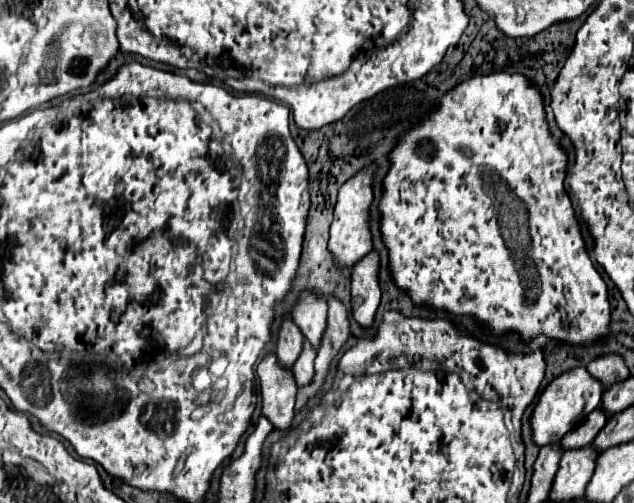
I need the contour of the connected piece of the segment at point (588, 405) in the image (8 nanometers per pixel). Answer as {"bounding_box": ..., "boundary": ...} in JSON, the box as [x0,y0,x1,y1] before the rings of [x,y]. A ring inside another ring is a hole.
{"bounding_box":[532,367,604,445],"boundary":[[[576,367],[560,377],[556,377],[540,395],[538,405],[532,415],[532,439],[536,445],[548,445],[560,441],[580,419],[586,419],[590,411],[594,411],[600,405],[600,399],[604,395],[604,385],[598,379],[592,379],[588,375],[586,367]]]}

